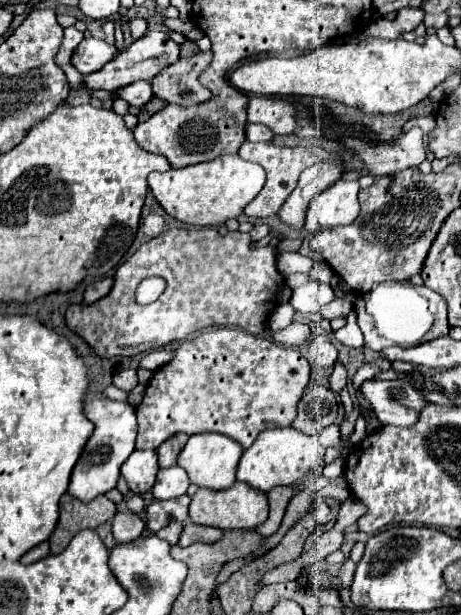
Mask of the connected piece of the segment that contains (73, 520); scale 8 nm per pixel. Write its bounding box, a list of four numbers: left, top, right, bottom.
[50,494,116,554]

